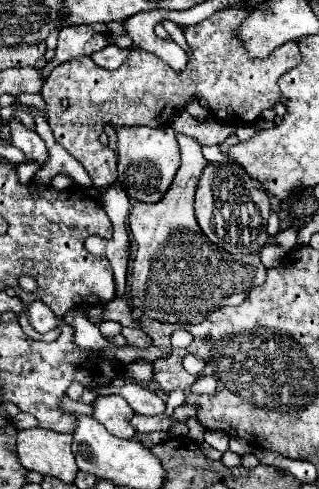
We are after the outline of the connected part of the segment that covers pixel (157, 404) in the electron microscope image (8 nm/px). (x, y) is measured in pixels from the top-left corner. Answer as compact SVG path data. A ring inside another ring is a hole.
M113 384L100 386L97 388L98 396L121 395L129 406L137 412L137 414L145 414L145 416L155 416L155 414L163 414L165 412L165 402L151 390L143 390L137 384L125 384L125 386L116 387Z

